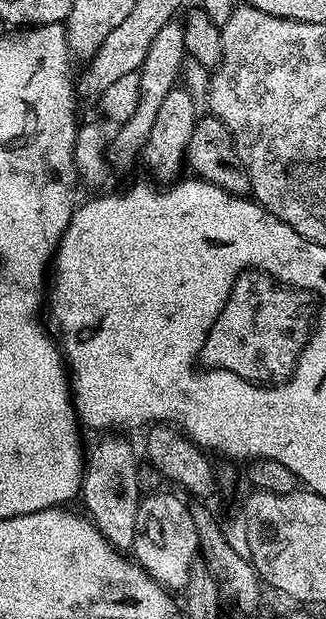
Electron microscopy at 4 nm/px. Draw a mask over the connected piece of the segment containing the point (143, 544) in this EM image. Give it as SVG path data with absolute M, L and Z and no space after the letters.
M155 492L147 494L139 504L137 534L132 547L133 557L138 565L143 566L149 574L161 585L171 592L185 591L190 579L189 569L182 570L182 522L184 526L184 502L177 498L179 495L166 494L167 492Z

